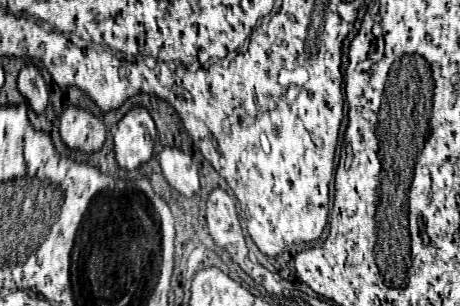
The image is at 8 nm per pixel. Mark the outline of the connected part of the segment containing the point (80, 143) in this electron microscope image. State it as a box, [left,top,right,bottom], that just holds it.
[60,107,106,153]

